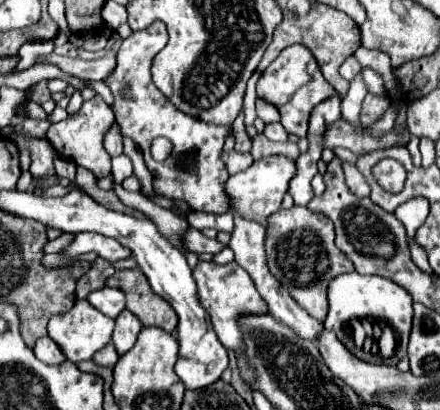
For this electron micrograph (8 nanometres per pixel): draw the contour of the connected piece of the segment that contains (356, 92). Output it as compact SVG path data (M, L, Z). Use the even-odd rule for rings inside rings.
M357 75L357 79L351 81L351 89L347 93L347 97L343 99L341 107L343 107L343 119L349 121L353 127L360 128L360 112L363 97L367 95L365 91L365 83L361 83L361 75Z

